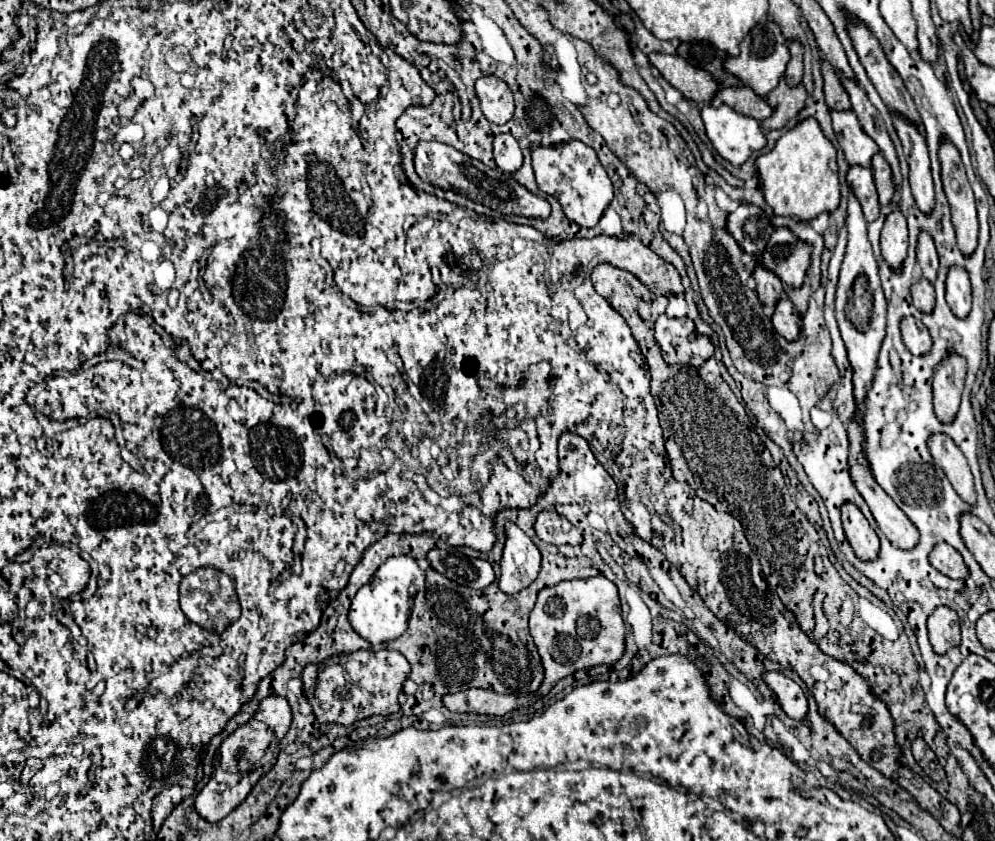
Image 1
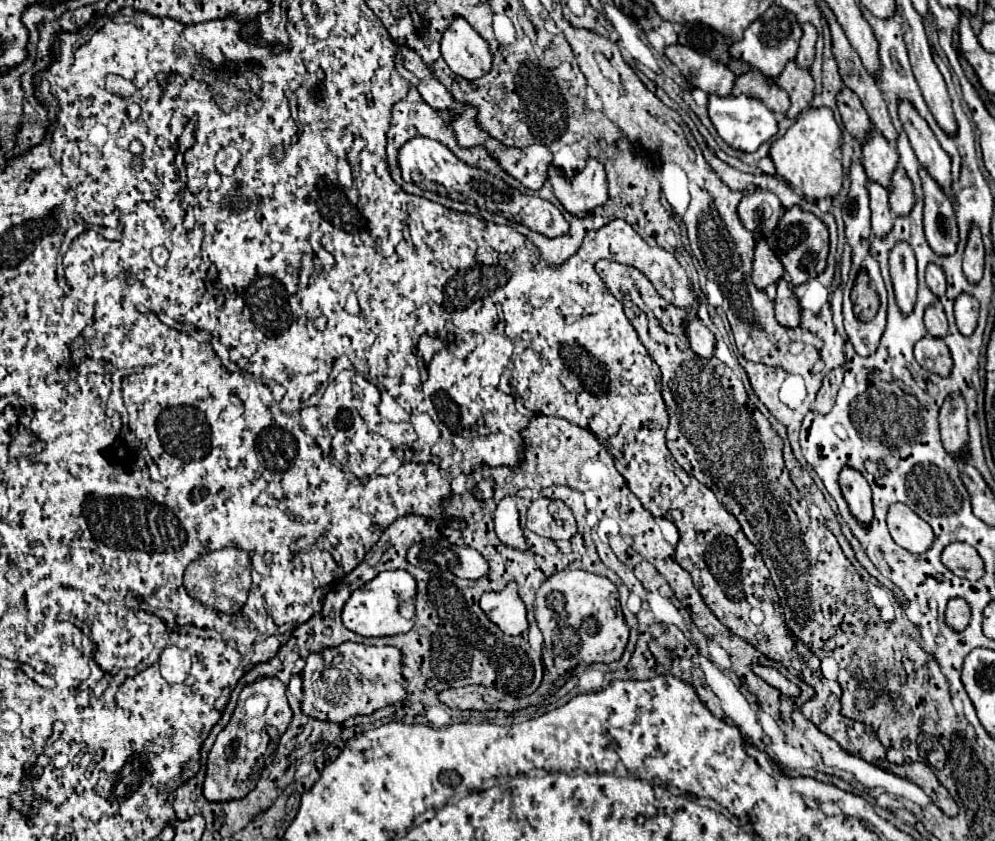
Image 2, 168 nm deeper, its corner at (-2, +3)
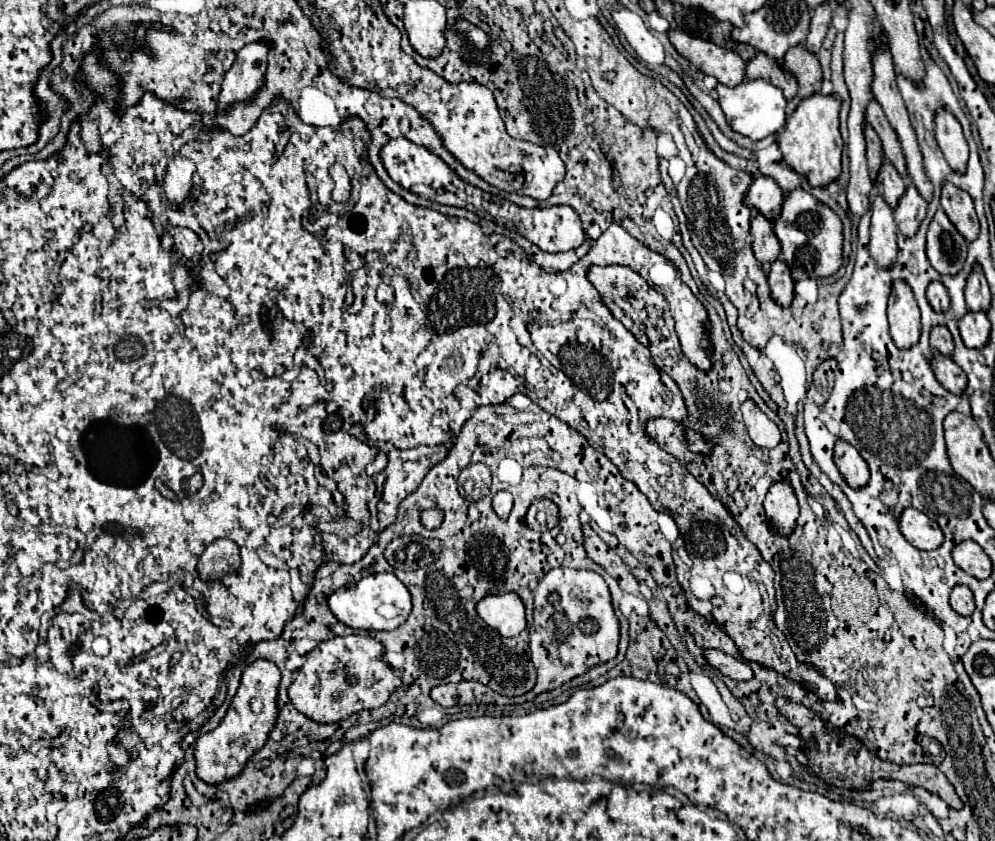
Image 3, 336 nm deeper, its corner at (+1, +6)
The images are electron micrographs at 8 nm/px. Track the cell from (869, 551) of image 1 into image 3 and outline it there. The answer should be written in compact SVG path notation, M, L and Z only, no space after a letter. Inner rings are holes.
M844 440L836 442L834 462L836 462L840 474L844 476L844 480L848 482L848 486L852 486L854 490L868 484L868 478L870 478L868 464L858 454L858 450L854 446L850 446L848 442L844 442Z

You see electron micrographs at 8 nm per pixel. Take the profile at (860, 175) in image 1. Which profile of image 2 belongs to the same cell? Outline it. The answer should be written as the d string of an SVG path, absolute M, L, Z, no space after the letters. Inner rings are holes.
M869 181L867 189L871 193L871 227L873 227L873 233L877 237L885 237L893 227L887 189L883 189L881 185L875 185L875 181Z

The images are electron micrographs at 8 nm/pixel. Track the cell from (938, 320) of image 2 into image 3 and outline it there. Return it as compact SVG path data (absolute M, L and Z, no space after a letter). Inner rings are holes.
M934 326L930 330L930 344L944 356L950 356L954 350L954 342L952 342L952 336L946 326Z

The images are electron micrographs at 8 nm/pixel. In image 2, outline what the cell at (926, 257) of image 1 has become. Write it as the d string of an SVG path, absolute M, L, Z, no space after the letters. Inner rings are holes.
M929 265L925 279L927 279L929 289L931 289L937 297L943 297L943 295L945 295L947 281L945 281L945 275L943 275L943 271L939 269L939 265Z

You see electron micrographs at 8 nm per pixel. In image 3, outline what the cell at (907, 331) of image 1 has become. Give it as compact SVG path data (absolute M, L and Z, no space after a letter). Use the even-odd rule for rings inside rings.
M932 354L930 356L930 366L936 374L936 380L950 392L960 394L966 386L966 374L960 370L960 366L956 366L956 362L950 356L942 356L942 354Z

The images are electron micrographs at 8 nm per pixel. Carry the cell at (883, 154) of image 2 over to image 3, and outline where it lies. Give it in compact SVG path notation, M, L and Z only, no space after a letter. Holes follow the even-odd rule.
M884 160L882 166L880 166L880 174L878 174L878 186L880 186L880 194L884 196L884 200L888 202L888 206L896 206L900 196L904 194L904 178L898 174L898 170L888 162Z

